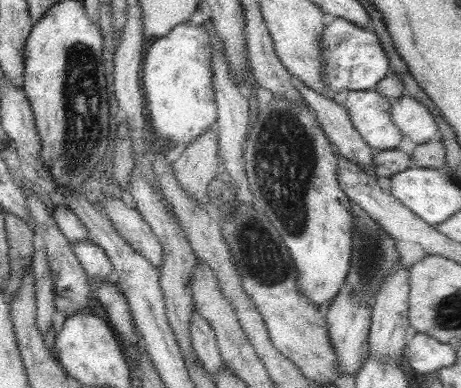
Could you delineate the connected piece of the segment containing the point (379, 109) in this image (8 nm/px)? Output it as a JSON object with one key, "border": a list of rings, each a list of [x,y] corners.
{"border":[[[389,66],[385,76],[377,81],[373,90],[348,91],[342,105],[348,112],[348,117],[353,128],[360,134],[363,142],[371,148],[373,154],[382,150],[395,149],[402,139],[400,130],[391,122],[389,107],[390,103],[400,97],[403,90],[401,79],[393,72]]]}

